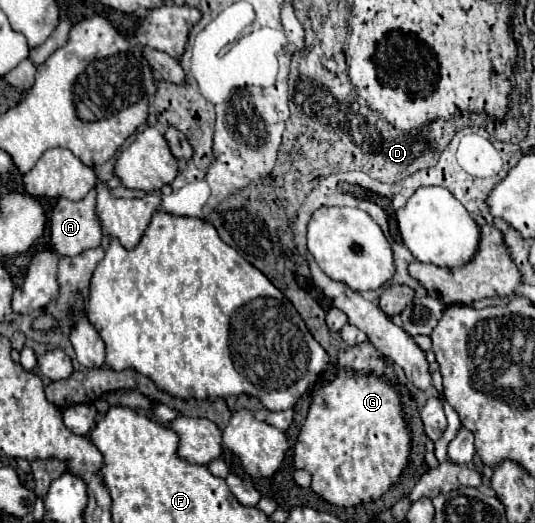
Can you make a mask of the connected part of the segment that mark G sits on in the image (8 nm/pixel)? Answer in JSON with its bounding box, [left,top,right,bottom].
[294,341,412,507]

